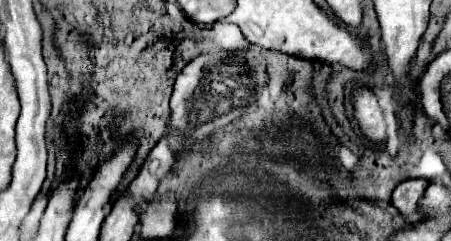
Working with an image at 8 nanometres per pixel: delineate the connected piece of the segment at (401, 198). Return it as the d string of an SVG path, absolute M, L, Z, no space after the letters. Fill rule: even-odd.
M406 179L402 181L394 193L392 193L392 207L400 211L400 215L406 219L406 223L418 223L422 221L422 213L418 209L418 201L428 187L426 179Z

